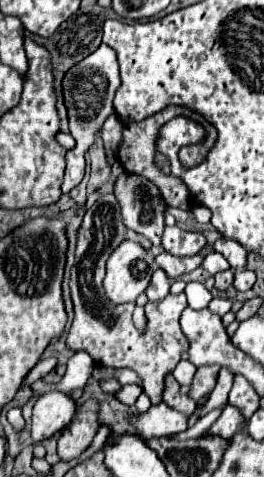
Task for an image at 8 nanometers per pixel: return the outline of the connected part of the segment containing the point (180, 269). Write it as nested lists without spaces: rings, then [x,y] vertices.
[[[163,251],[161,255],[155,257],[155,263],[169,275],[169,279],[177,279],[183,273],[191,273],[193,269],[197,269],[203,263],[201,255],[191,255],[191,257],[175,257],[167,251]]]

